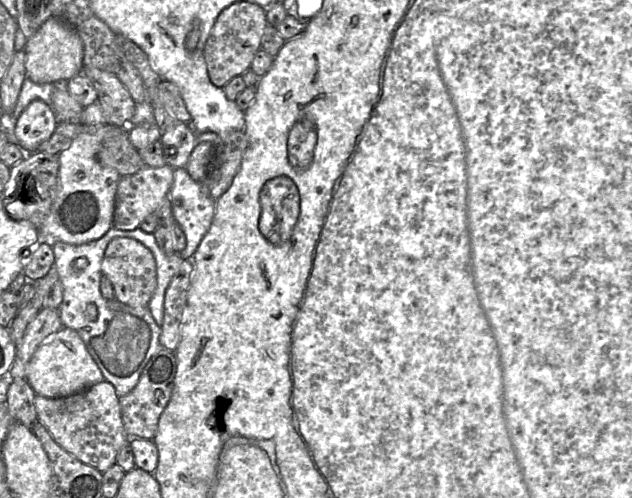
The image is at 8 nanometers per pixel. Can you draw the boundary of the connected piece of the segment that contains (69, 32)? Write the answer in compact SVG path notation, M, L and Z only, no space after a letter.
M51 16L38 31L27 40L26 77L38 84L53 84L68 81L83 70L83 42L74 28L65 21Z

